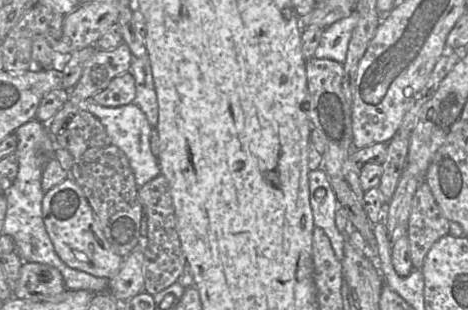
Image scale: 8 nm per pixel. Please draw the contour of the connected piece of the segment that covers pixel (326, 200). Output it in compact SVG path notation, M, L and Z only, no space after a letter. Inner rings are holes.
M310 170L308 184L314 225L324 231L335 256L342 262L345 240L335 223L335 214L340 207L328 181L328 175L323 170Z

